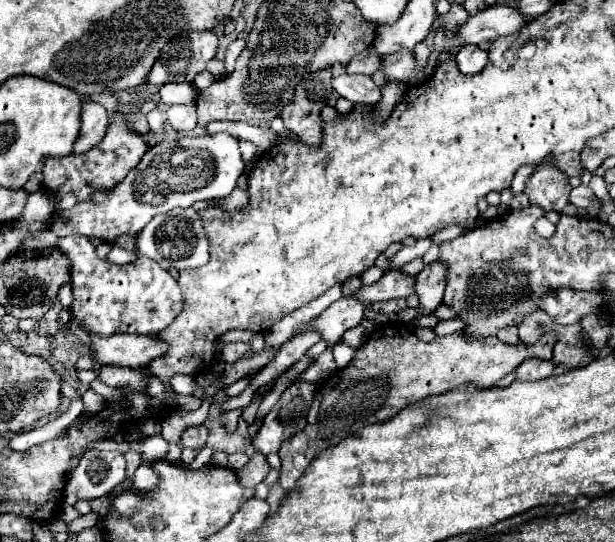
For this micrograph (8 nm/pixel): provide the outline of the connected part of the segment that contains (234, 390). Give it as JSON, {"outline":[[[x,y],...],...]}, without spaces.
{"outline":[[[251,376],[250,378],[244,378],[230,386],[225,387],[223,391],[225,392],[228,398],[237,397],[244,391],[244,389],[253,379],[254,379],[254,376]]]}

